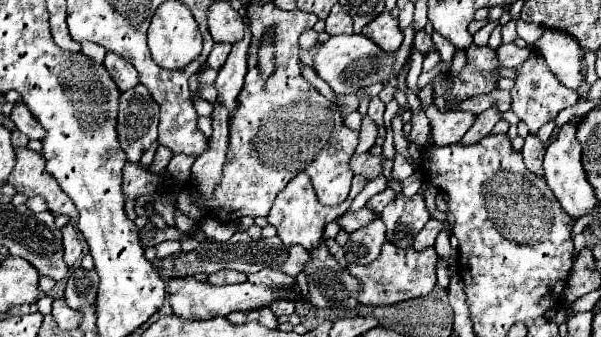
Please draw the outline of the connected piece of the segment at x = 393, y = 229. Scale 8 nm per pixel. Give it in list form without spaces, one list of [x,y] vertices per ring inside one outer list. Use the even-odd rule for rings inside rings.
[[[421,193],[415,197],[397,195],[381,213],[387,227],[387,241],[397,247],[411,247],[413,235],[419,233],[431,219]]]

